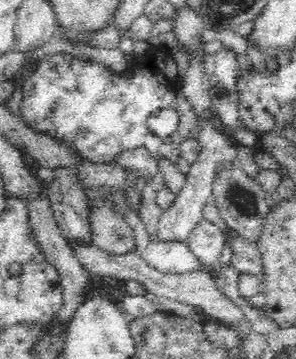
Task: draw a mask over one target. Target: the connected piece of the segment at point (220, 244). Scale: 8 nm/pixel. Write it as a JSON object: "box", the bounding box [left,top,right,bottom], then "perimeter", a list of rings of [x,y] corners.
{"box":[186,220,225,267],"perimeter":[[[204,220],[200,222],[186,240],[200,264],[210,267],[217,263],[221,251],[225,248],[225,235],[219,226]]]}

